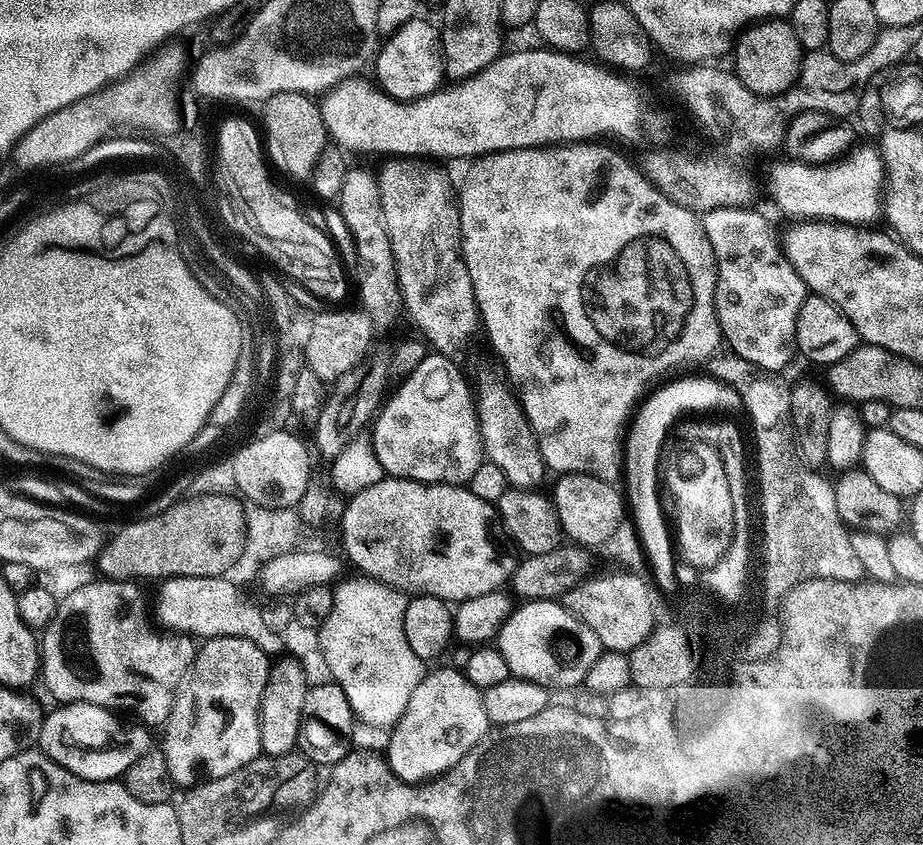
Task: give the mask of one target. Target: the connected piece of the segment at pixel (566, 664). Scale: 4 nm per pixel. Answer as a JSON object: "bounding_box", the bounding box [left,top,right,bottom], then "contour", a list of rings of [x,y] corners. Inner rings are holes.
{"bounding_box":[494,599,602,690],"contour":[[[555,599],[530,600],[520,605],[513,607],[494,637],[509,673],[515,679],[542,684],[549,690],[583,685],[584,675],[602,651],[594,630]]]}

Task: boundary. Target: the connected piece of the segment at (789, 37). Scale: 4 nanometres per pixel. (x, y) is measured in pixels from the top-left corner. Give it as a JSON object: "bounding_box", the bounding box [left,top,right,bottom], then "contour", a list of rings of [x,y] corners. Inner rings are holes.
{"bounding_box":[731,18,802,98],"contour":[[[769,18],[747,25],[735,37],[731,56],[731,67],[745,89],[759,96],[776,98],[789,91],[799,76],[802,49],[787,19]]]}

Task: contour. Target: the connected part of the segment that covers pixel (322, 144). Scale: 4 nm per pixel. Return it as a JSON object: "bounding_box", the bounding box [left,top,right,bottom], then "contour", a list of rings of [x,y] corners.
{"bounding_box":[262,92,330,181],"contour":[[[279,92],[263,101],[262,108],[262,136],[266,141],[267,159],[275,167],[277,164],[282,171],[289,172],[294,179],[307,181],[315,171],[318,158],[323,155],[330,140],[319,103],[303,92]]]}

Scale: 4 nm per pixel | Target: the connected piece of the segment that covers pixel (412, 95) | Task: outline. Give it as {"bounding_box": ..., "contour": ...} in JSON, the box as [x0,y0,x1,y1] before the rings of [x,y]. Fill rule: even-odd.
{"bounding_box":[374,18,444,100],"contour":[[[417,18],[406,22],[381,43],[374,61],[375,83],[381,92],[395,100],[417,100],[441,87],[444,75],[444,54],[440,50],[437,25]]]}

